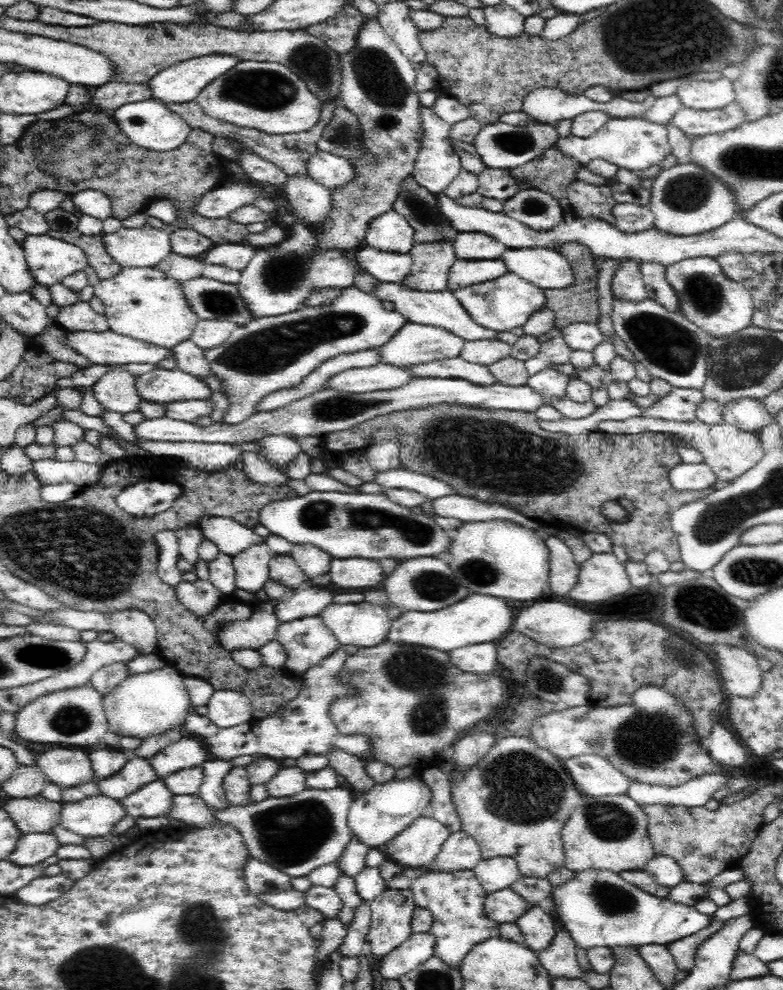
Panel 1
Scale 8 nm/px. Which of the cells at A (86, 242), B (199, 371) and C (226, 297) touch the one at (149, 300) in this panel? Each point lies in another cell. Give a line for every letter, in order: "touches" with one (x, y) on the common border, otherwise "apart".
A: touches (112, 276)
B: touches (181, 341)
C: touches (187, 302)

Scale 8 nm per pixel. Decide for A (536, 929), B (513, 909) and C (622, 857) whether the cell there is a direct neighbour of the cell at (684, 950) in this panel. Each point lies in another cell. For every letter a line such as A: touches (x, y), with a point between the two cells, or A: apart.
A: apart
B: apart
C: apart

